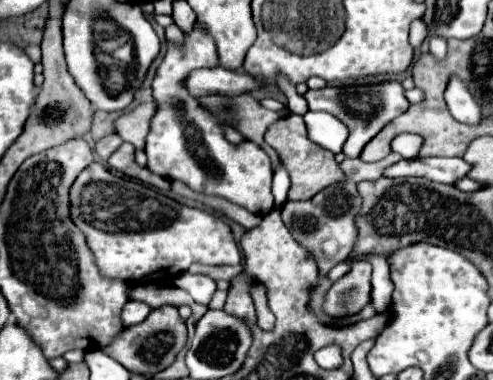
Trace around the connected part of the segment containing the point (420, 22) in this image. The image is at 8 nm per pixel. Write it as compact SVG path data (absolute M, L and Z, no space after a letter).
M414 19L412 25L410 25L410 43L412 43L414 49L420 47L420 43L422 43L424 37L426 37L426 33L428 33L428 31L426 31L424 19Z

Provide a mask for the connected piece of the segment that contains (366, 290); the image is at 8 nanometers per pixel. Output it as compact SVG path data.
M366 261L352 263L352 271L338 279L326 295L324 311L332 317L358 313L370 301L372 265Z

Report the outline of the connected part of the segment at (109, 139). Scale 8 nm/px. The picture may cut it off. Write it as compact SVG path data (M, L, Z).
M112 133L112 135L106 135L104 139L100 139L100 141L96 143L96 153L100 155L102 161L106 161L122 143L124 143L124 141L122 141L118 135L114 135L114 133Z

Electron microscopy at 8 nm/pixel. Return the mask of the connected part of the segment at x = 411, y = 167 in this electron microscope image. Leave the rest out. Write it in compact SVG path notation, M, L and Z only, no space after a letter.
M418 157L418 159L402 159L396 165L386 169L386 177L426 177L430 181L454 185L462 177L466 177L470 165L464 159L448 159L448 157Z

